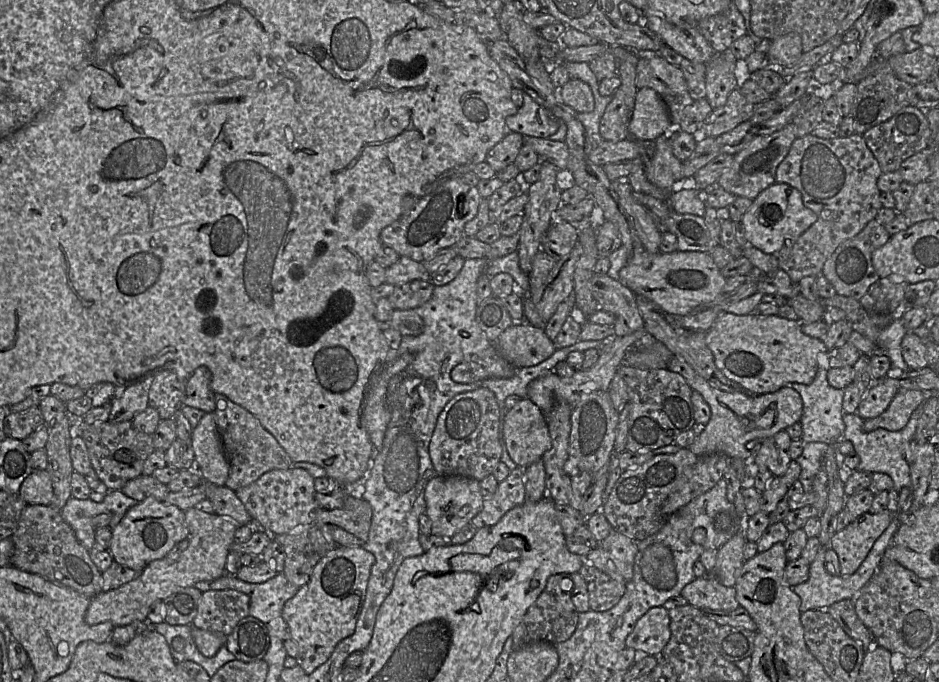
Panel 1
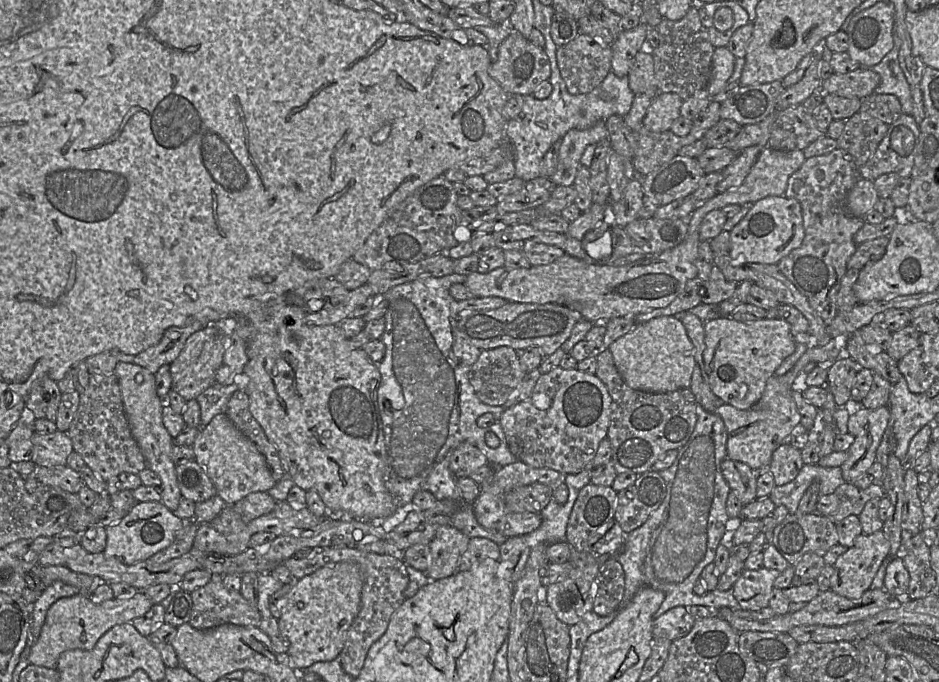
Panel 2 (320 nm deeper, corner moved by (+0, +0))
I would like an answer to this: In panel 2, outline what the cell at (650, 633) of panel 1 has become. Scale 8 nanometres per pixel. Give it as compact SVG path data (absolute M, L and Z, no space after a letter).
M676 606L653 620L653 636L670 641L680 639L689 634L695 620L684 606Z

